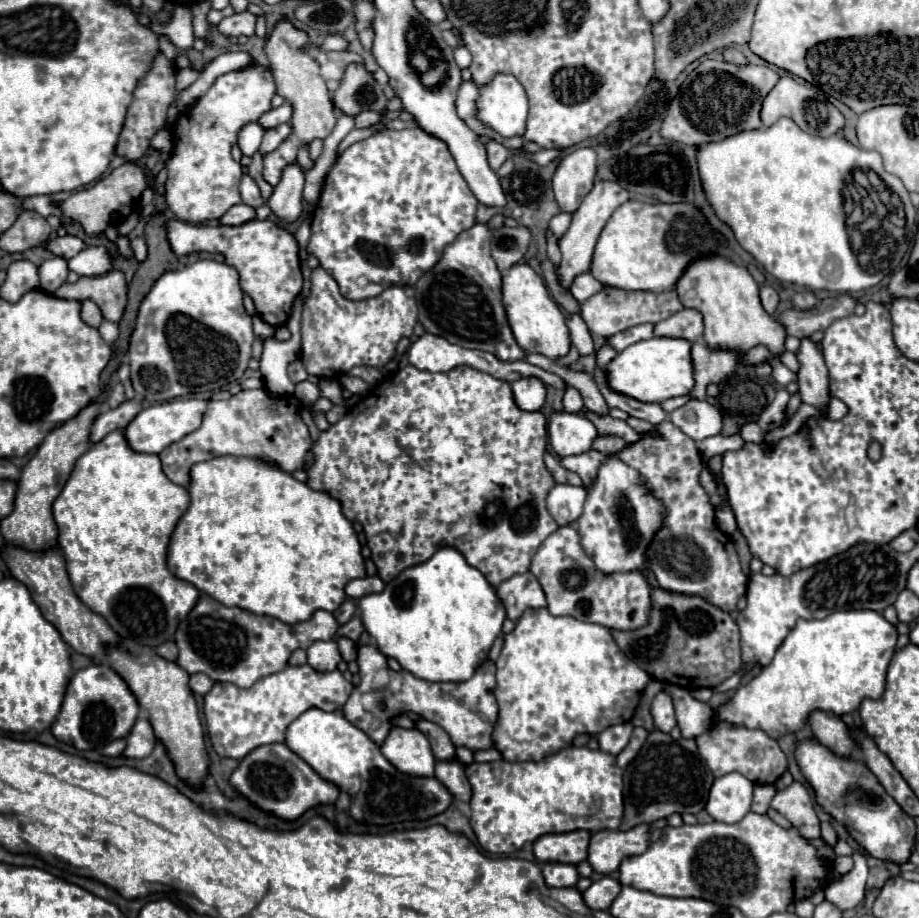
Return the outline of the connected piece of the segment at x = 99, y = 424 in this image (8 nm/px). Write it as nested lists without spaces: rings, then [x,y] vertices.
[[[126,400],[118,408],[98,414],[92,424],[92,430],[90,430],[90,442],[102,440],[102,436],[110,434],[112,430],[126,428],[134,420],[134,416],[140,412],[140,408],[142,406],[138,400]]]

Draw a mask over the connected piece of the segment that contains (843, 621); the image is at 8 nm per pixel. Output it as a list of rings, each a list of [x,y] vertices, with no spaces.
[[[832,612],[824,620],[798,620],[774,660],[736,690],[734,698],[718,710],[718,718],[736,726],[760,728],[768,736],[778,738],[802,728],[808,714],[816,708],[838,716],[850,714],[864,698],[876,700],[882,696],[896,640],[896,626],[880,612]]]

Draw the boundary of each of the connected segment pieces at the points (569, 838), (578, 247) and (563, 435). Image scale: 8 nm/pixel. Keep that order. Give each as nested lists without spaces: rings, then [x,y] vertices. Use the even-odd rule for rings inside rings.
[[[562,832],[546,834],[534,842],[534,856],[540,862],[578,864],[588,856],[590,832]]]
[[[598,180],[592,188],[592,192],[582,200],[578,212],[572,216],[572,224],[568,228],[568,232],[564,234],[564,238],[560,238],[558,246],[562,250],[562,264],[558,268],[558,280],[564,288],[570,288],[572,280],[582,274],[582,272],[588,272],[590,270],[590,262],[592,262],[592,252],[594,252],[594,244],[596,244],[596,238],[600,236],[604,224],[608,222],[608,218],[612,216],[612,212],[624,204],[628,200],[628,192],[620,186],[620,184],[614,184],[614,182],[608,182],[608,180]]]
[[[552,412],[548,416],[548,440],[558,456],[588,452],[596,437],[596,426],[584,416],[570,412]]]

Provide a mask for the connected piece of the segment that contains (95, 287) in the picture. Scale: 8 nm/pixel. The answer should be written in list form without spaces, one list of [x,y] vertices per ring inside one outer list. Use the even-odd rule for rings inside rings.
[[[120,270],[108,272],[98,278],[80,278],[74,284],[62,284],[54,294],[66,300],[92,300],[102,310],[104,318],[110,322],[118,322],[124,314],[126,306],[126,280]]]

